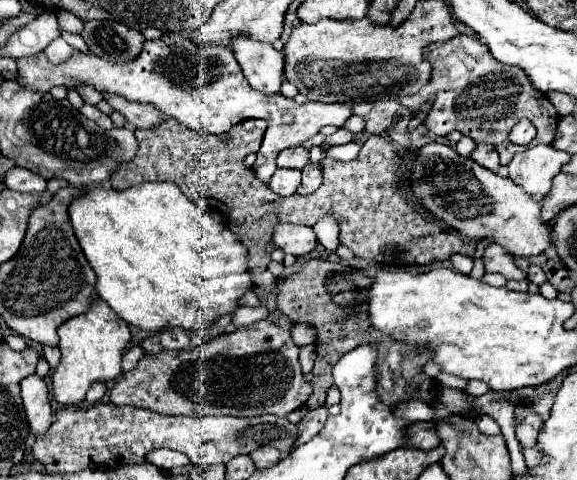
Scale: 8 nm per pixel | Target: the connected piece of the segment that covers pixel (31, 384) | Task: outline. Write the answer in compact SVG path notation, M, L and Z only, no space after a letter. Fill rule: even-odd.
M38 375L26 377L20 385L22 385L22 401L30 423L30 431L34 435L40 435L52 425L52 417L54 417L48 399L48 385Z

